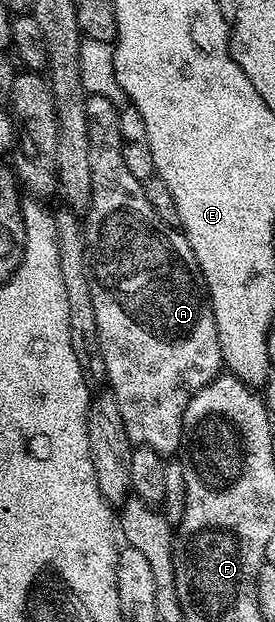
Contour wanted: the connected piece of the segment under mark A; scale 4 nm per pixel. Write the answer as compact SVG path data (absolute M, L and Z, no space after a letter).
M88 94L85 117L89 121L89 165L93 169L93 197L90 207L85 212L85 262L89 277L89 293L93 293L93 314L97 316L97 337L101 345L101 357L105 357L109 391L115 396L121 420L124 421L125 433L128 434L132 444L148 447L159 455L171 457L183 446L183 414L192 395L197 394L205 385L209 385L216 375L220 374L223 358L221 357L221 345L217 341L217 321L213 317L211 300L207 298L203 276L199 274L195 254L186 235L182 230L168 229L160 223L153 205L149 205L145 197L145 189L141 180L133 177L129 169L125 169L119 113L120 108L115 107L113 101L100 95Z

